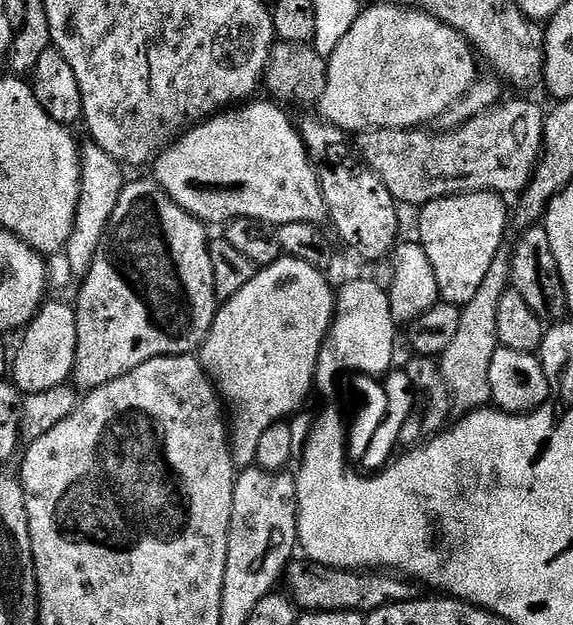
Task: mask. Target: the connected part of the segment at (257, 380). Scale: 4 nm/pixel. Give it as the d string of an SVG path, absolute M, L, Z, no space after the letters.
M284 257L278 259L276 263L270 263L267 267L256 270L253 281L249 281L249 285L245 285L245 289L241 289L241 293L237 293L237 297L226 300L220 306L219 312L215 314L215 320L211 326L211 334L203 342L197 358L203 364L203 369L206 371L207 376L215 384L222 402L229 408L229 442L231 445L233 465L236 469L246 469L255 466L257 445L260 444L261 437L265 437L265 429L269 429L269 425L273 425L274 423L290 420L302 408L299 406L306 401L307 394L313 391L315 387L315 366L321 361L319 355L323 348L323 342L327 340L327 334L331 331L331 322L335 319L337 291L334 286L331 288L331 283L327 278L328 276L324 272L313 269L313 265L305 265L305 261L297 261L296 259Z

